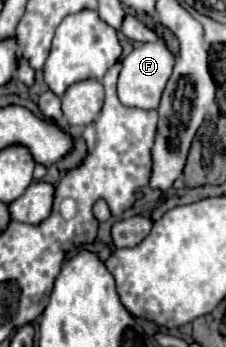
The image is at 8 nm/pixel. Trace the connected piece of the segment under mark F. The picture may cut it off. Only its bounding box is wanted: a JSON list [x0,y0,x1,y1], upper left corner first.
[118,42,174,108]

